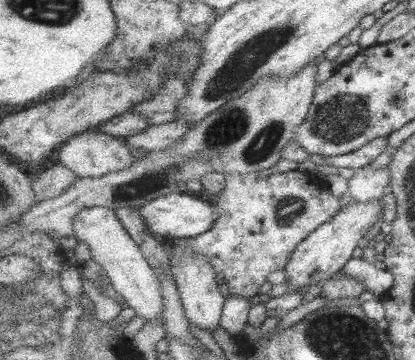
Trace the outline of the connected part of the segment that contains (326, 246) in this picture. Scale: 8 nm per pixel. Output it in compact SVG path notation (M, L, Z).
M353 200L350 205L343 207L332 221L320 225L320 228L312 232L307 240L296 248L295 253L292 253L290 264L286 269L288 292L304 292L309 285L322 284L334 278L350 261L352 253L361 245L360 242L370 229L383 221L382 211L384 211L382 200L374 200L372 203L356 203Z

